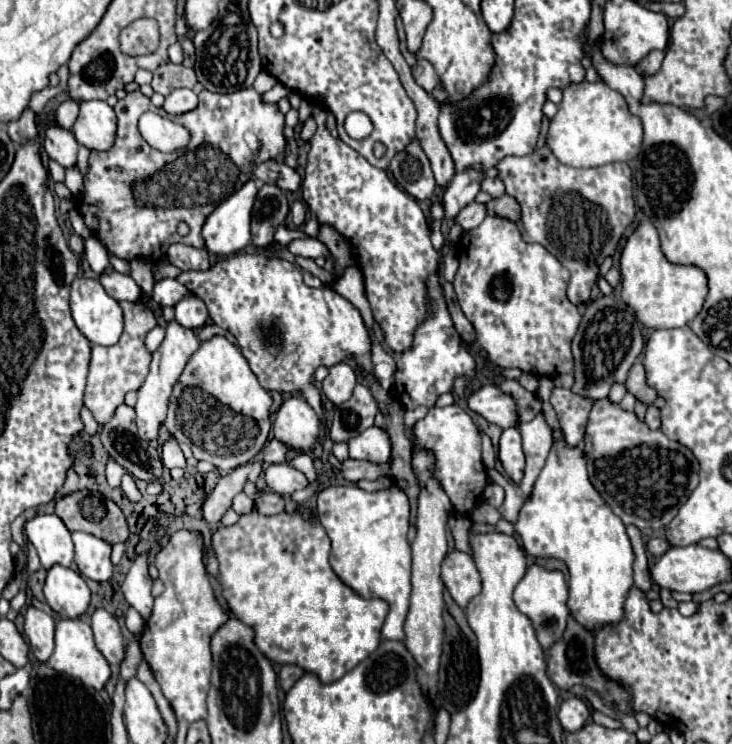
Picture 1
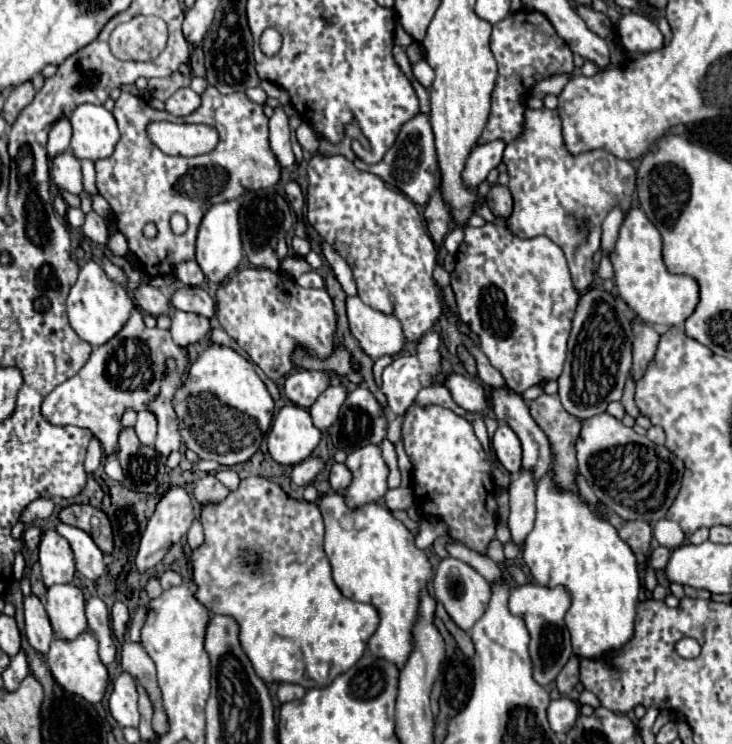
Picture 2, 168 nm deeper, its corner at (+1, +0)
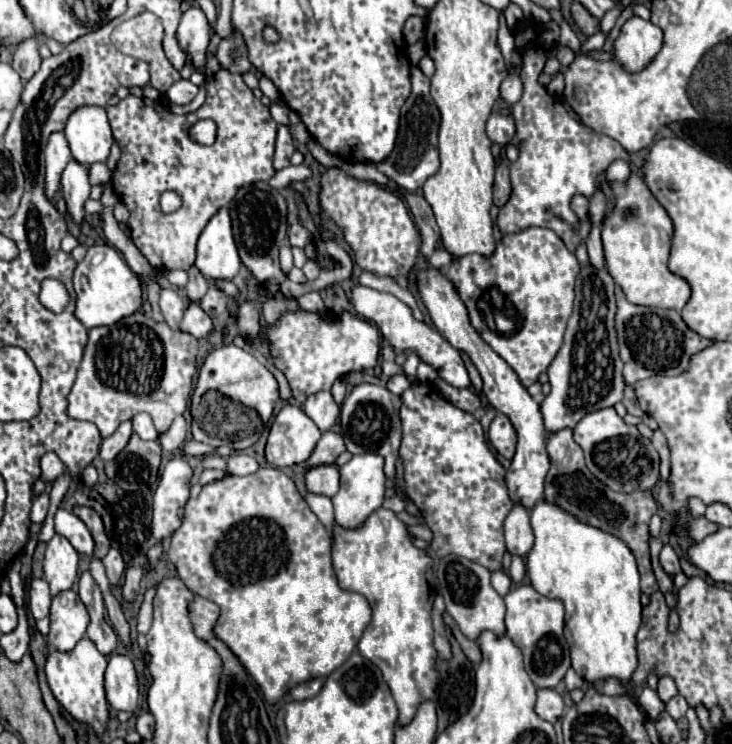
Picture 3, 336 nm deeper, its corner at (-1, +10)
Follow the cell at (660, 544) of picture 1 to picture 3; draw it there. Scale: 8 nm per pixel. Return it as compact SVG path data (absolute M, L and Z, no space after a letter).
M666 544L666 546L662 548L662 552L660 552L660 564L662 564L664 572L670 574L670 576L676 576L676 574L680 572L680 560L678 560L678 556L676 556L676 552L672 550L670 544Z

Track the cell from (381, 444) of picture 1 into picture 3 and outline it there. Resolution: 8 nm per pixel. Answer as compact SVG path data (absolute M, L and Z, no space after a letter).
M356 454L348 464L340 466L340 490L332 496L336 524L346 530L360 528L368 516L378 510L384 502L384 490L386 490L386 476L382 470L384 462L378 454Z

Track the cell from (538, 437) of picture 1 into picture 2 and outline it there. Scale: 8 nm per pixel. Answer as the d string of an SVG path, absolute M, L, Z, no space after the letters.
M522 468L510 482L510 516L508 516L508 528L512 534L512 540L522 546L524 536L532 530L534 518L536 518L536 484L534 484L534 472L528 468Z

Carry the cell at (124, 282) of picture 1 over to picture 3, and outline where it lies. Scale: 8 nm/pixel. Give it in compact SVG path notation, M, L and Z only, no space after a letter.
M164 288L160 290L160 310L164 314L166 324L176 332L180 330L180 322L182 322L182 314L186 310L184 300L172 290L172 288Z

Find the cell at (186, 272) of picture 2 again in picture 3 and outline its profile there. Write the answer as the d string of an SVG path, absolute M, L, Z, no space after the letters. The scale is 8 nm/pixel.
M192 266L192 268L188 270L188 276L190 276L188 286L186 286L188 298L190 298L190 302L200 304L202 296L204 296L204 294L206 294L206 290L208 290L208 280L200 274L200 270L198 270L196 266Z

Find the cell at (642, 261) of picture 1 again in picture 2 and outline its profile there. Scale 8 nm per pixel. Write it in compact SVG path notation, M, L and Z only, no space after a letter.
M632 208L626 214L610 262L614 266L614 282L620 298L638 318L642 318L642 322L656 326L682 326L696 310L700 290L698 282L690 276L668 272L660 256L660 232L640 208Z

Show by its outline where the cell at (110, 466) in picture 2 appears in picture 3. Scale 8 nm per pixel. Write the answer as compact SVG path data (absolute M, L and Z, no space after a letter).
M124 422L110 438L104 438L102 440L102 444L100 444L100 458L104 462L114 460L124 450L124 446L128 444L130 434L132 434L132 424L130 422Z

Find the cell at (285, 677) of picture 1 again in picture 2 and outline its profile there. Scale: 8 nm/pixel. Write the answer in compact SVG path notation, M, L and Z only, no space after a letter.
M280 684L278 686L278 700L280 702L290 702L290 700L298 700L304 696L304 688L300 684Z

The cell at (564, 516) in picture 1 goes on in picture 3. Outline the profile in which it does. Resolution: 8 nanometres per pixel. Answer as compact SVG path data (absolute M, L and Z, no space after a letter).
M538 502L530 512L530 524L534 532L534 546L526 556L526 572L530 584L536 592L546 598L560 600L566 608L566 642L570 646L572 668L578 676L582 676L588 684L598 680L616 678L622 684L632 680L634 670L638 668L638 654L636 654L636 632L640 628L640 576L636 570L636 560L630 548L612 534L602 534L602 530L594 530L570 518L558 506L550 506L548 502Z

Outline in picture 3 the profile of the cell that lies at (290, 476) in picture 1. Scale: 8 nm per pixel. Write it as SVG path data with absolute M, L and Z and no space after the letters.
M328 430L322 434L322 438L318 440L312 456L306 460L306 468L310 466L320 466L320 464L334 464L336 458L346 450L344 440L340 434Z

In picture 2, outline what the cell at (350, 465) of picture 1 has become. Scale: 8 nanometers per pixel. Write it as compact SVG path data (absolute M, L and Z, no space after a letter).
M334 464L330 470L330 488L334 492L344 492L352 482L352 472L344 464Z

